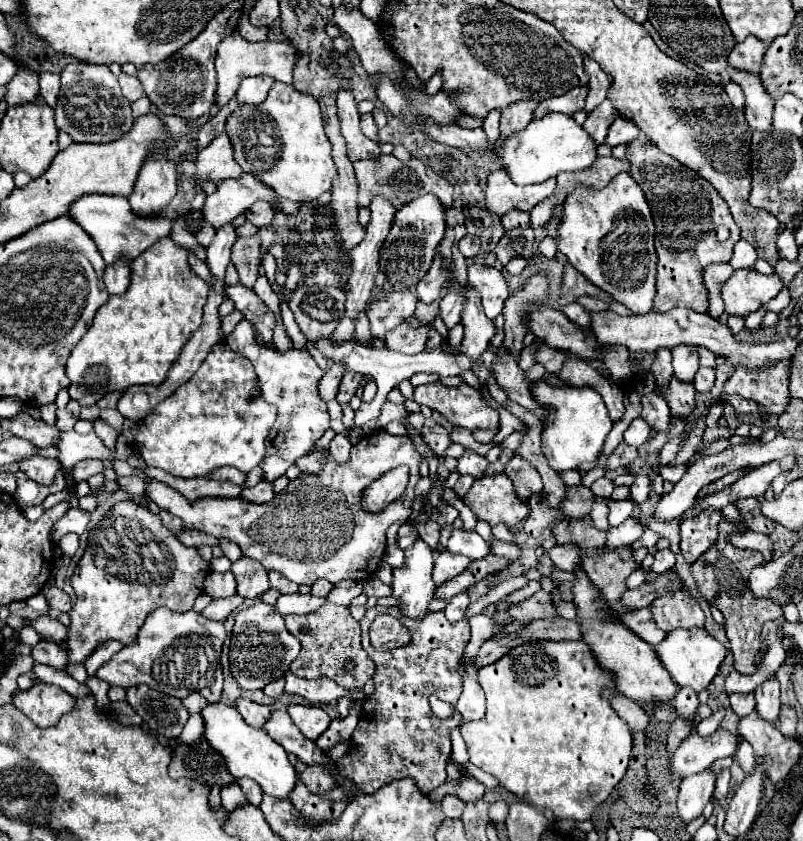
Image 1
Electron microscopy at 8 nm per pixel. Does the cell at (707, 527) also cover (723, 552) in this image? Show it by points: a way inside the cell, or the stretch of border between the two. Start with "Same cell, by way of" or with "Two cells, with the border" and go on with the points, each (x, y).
Two cells, with the border (691, 565), (708, 548), (711, 548), (711, 545), (716, 543), (719, 536), (718, 526), (725, 520)

